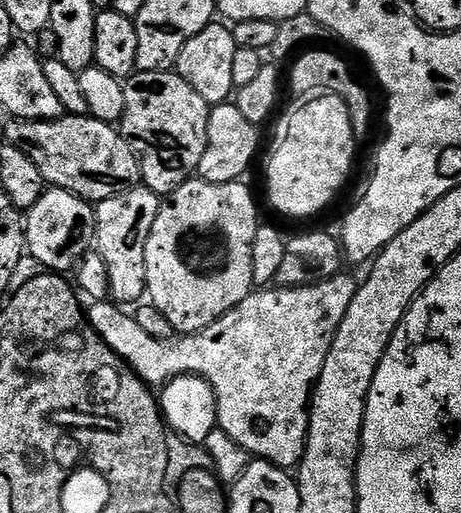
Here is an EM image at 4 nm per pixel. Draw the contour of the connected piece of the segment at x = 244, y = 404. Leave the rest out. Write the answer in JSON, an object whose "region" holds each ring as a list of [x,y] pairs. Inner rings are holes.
{"region":[[[340,274],[300,288],[275,286],[270,290],[255,290],[205,330],[175,338],[179,340],[154,340],[156,337],[146,332],[134,315],[126,316],[122,307],[111,302],[92,303],[91,309],[86,309],[85,320],[99,335],[96,337],[148,386],[162,386],[178,376],[200,376],[215,391],[217,428],[237,442],[244,453],[252,452],[252,457],[291,470],[303,459],[311,393],[333,346],[333,338],[349,310],[349,302],[353,302],[356,287],[356,281]]]}

